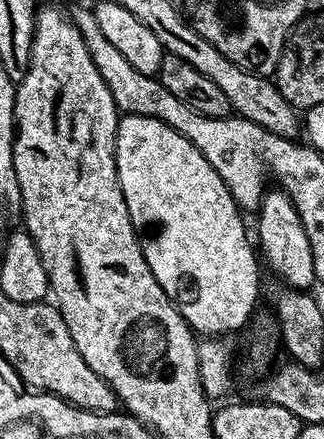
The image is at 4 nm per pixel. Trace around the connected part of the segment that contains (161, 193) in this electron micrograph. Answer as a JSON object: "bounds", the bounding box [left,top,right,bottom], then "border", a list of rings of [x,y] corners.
{"bounds":[117,114,261,336],"border":[[[138,114],[124,115],[117,123],[117,179],[123,188],[123,200],[127,200],[127,208],[129,215],[133,221],[133,226],[142,235],[153,234],[143,242],[145,251],[145,259],[151,268],[151,272],[155,272],[155,280],[159,280],[159,284],[163,288],[163,292],[167,292],[167,296],[179,308],[179,312],[187,320],[187,324],[198,335],[201,336],[229,336],[232,330],[241,330],[249,322],[249,317],[253,314],[253,309],[257,306],[257,289],[261,286],[261,278],[257,275],[257,262],[259,266],[259,258],[255,253],[254,243],[251,241],[251,234],[245,231],[245,222],[243,211],[238,206],[236,200],[231,196],[231,192],[227,188],[225,181],[219,176],[219,172],[215,172],[215,168],[211,168],[211,164],[207,164],[207,160],[199,152],[199,148],[195,148],[195,144],[191,144],[179,132],[175,132],[170,126],[165,126],[159,120],[148,118],[147,116],[139,116]]]}

